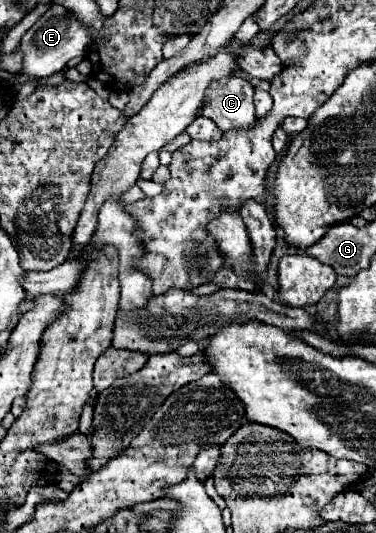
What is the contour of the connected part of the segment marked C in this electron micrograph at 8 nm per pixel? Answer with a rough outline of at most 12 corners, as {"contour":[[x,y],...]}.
{"contour":[[213,86],[199,114],[221,132],[255,128],[253,86]]}

